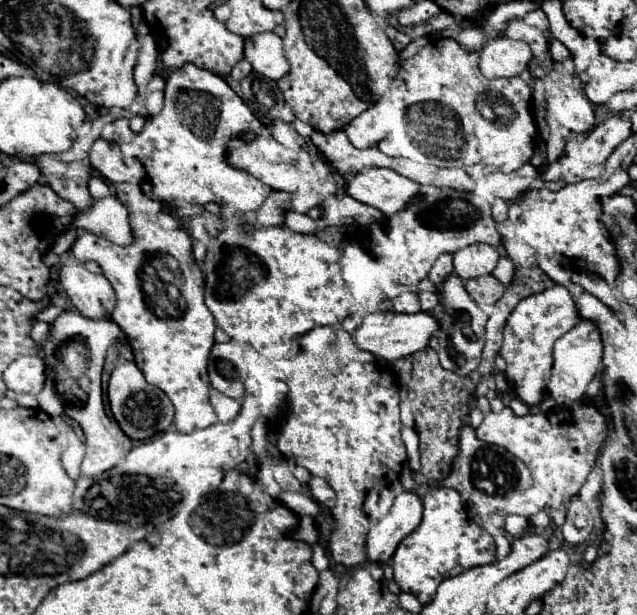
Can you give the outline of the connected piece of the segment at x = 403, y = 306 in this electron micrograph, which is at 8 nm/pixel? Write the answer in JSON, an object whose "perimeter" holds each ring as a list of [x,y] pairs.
{"perimeter":[[[408,291],[408,293],[394,299],[394,311],[396,313],[416,313],[418,309],[420,309],[418,307],[418,297],[412,291]]]}

